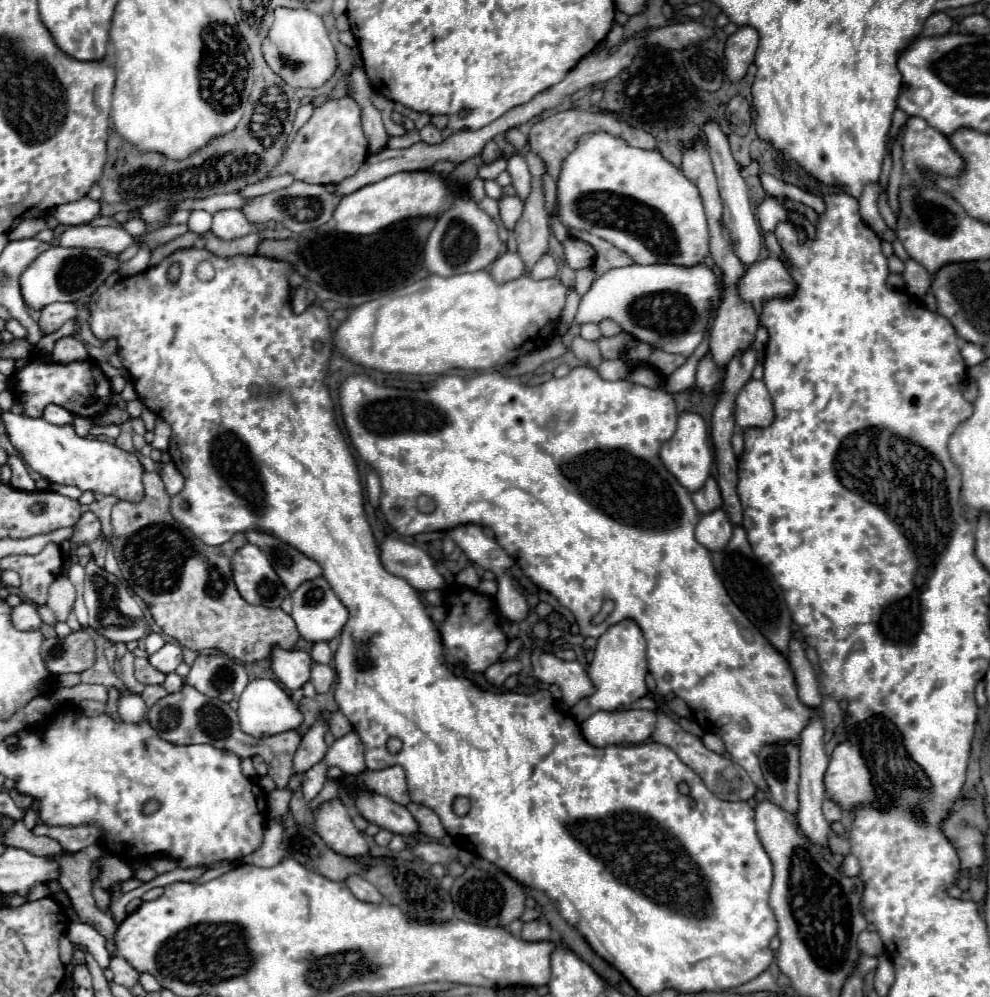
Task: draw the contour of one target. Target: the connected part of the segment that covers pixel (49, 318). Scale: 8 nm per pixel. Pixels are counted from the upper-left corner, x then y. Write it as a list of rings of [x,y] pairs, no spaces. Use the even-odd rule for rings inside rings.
[[[56,302],[56,304],[48,304],[42,310],[40,316],[40,328],[44,334],[52,334],[56,332],[66,320],[76,318],[78,316],[78,306],[76,304],[68,304],[68,302]]]

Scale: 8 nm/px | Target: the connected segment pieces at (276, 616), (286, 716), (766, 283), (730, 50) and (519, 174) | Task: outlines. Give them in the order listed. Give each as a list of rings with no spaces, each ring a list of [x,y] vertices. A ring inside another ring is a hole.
[[[144,472],[144,500],[136,504],[120,500],[114,504],[114,536],[110,540],[122,576],[148,604],[162,632],[184,648],[196,652],[216,648],[242,662],[268,660],[276,646],[292,650],[298,642],[292,616],[282,608],[248,604],[232,582],[230,558],[246,544],[244,534],[236,534],[220,546],[206,546],[170,516],[168,504],[170,496],[158,472]]]
[[[256,678],[246,686],[242,696],[238,698],[238,718],[240,718],[240,726],[246,734],[250,734],[254,738],[262,738],[262,736],[282,734],[292,728],[294,730],[300,728],[304,722],[304,712],[302,712],[300,704],[296,704],[290,698],[290,694],[276,680]]]
[[[766,258],[746,268],[744,276],[736,282],[740,300],[752,304],[760,316],[762,306],[768,300],[788,298],[796,294],[796,282],[778,258]]]
[[[752,26],[738,28],[728,40],[724,48],[726,56],[726,78],[732,82],[740,82],[754,62],[754,52],[758,46],[758,32]]]
[[[514,154],[512,158],[508,158],[508,172],[512,176],[512,186],[516,188],[516,196],[520,200],[528,200],[532,190],[532,176],[522,154]]]

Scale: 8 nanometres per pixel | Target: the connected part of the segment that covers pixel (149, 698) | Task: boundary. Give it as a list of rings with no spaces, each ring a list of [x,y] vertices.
[[[146,686],[142,692],[142,698],[148,708],[152,708],[152,704],[156,704],[156,700],[160,700],[164,696],[166,696],[166,690],[162,686]]]

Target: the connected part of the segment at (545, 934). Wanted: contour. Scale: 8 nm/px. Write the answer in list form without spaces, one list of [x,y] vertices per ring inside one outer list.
[[[544,920],[524,922],[524,926],[522,926],[522,940],[538,942],[538,940],[548,940],[548,938],[550,938],[548,922],[544,922]]]

